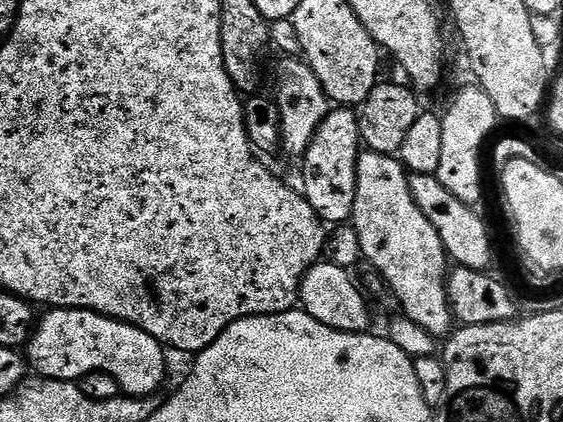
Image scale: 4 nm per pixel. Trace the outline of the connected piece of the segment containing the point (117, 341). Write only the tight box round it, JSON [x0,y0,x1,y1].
[25,308,167,397]

